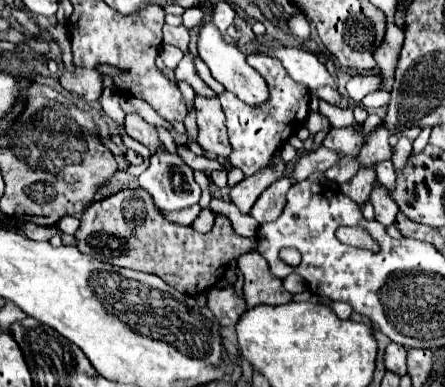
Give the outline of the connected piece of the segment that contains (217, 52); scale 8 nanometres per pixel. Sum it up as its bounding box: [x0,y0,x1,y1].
[198,24,270,106]

